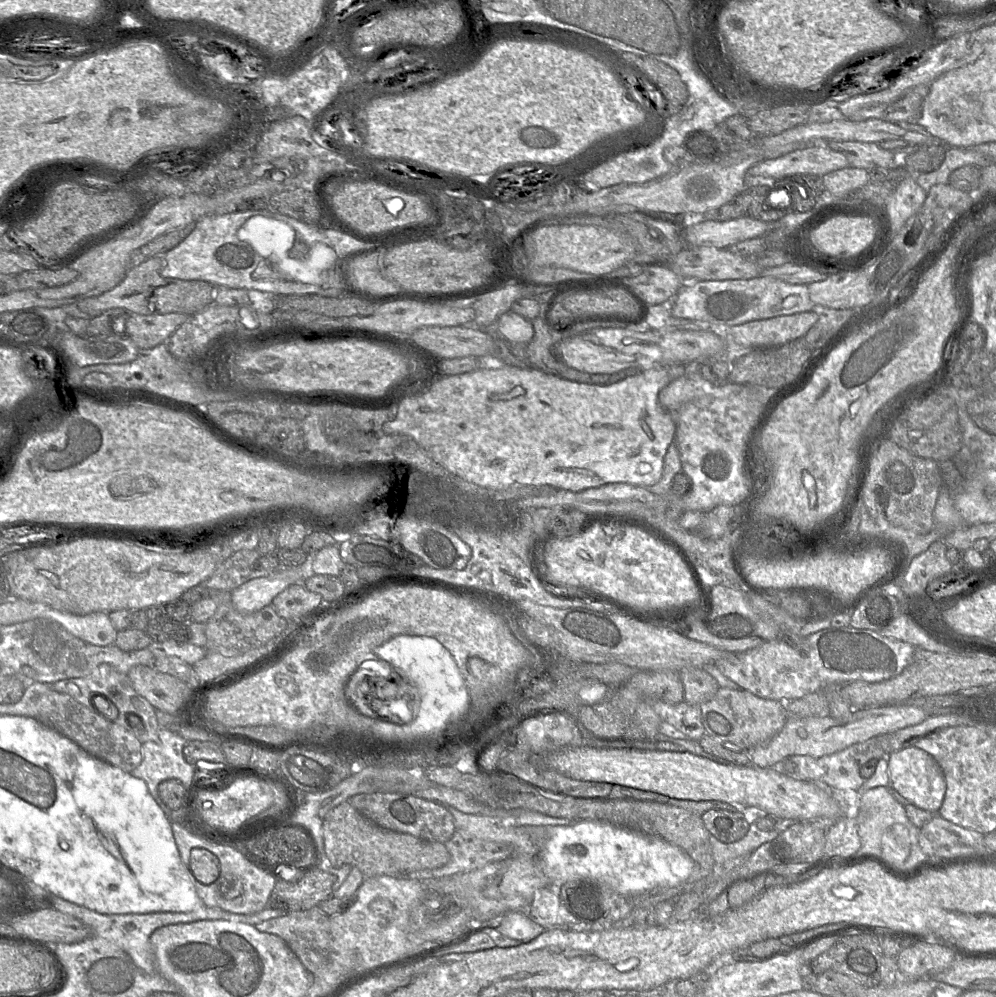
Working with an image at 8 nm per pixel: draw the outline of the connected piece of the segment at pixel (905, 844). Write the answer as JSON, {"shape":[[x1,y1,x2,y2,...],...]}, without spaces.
{"shape":[[888,755,878,759,874,773,869,778,863,778,863,783,857,791,861,794,857,807,857,828,861,846,853,855,878,855,899,872,911,871,932,860,919,845,920,829,909,820,905,807,892,795,889,787]]}

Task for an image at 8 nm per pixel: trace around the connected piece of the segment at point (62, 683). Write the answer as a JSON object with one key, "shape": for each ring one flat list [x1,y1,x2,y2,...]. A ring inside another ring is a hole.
{"shape":[[107,663,97,666,88,676,59,680,51,684,51,689,73,697,94,713,112,721,132,733,142,744,156,740,159,725,156,709,139,695,127,677]]}

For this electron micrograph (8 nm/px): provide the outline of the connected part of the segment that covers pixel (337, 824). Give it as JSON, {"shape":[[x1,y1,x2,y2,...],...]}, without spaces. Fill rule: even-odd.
{"shape":[[344,801,330,810,323,822,325,854,334,867,350,864,357,867,366,878,375,876,408,876,417,870,439,868,450,860,445,843,418,839,410,834,383,829]]}

